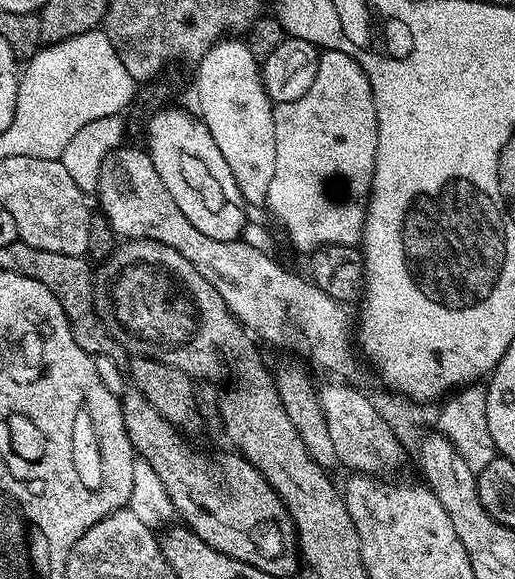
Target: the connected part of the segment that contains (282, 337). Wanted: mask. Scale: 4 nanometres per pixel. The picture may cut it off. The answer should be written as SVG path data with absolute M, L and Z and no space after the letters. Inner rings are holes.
M119 146L113 148L104 158L100 166L98 178L98 191L96 199L100 207L101 215L105 216L111 229L119 237L132 240L155 240L164 246L172 246L188 262L193 264L214 281L214 288L224 298L228 310L238 318L238 323L249 330L259 341L267 340L270 344L276 344L280 348L291 348L294 352L300 352L308 356L318 368L331 372L331 377L342 382L354 382L361 374L362 368L354 361L356 354L356 328L352 323L352 316L346 313L347 305L341 300L324 294L314 285L314 281L305 275L297 276L289 272L282 264L273 260L274 256L269 252L261 252L255 246L245 243L242 238L237 240L217 240L208 238L208 234L200 234L184 213L180 206L172 202L172 194L168 194L168 186L160 182L160 174L156 174L156 166L152 162L149 151L138 148L126 148Z

